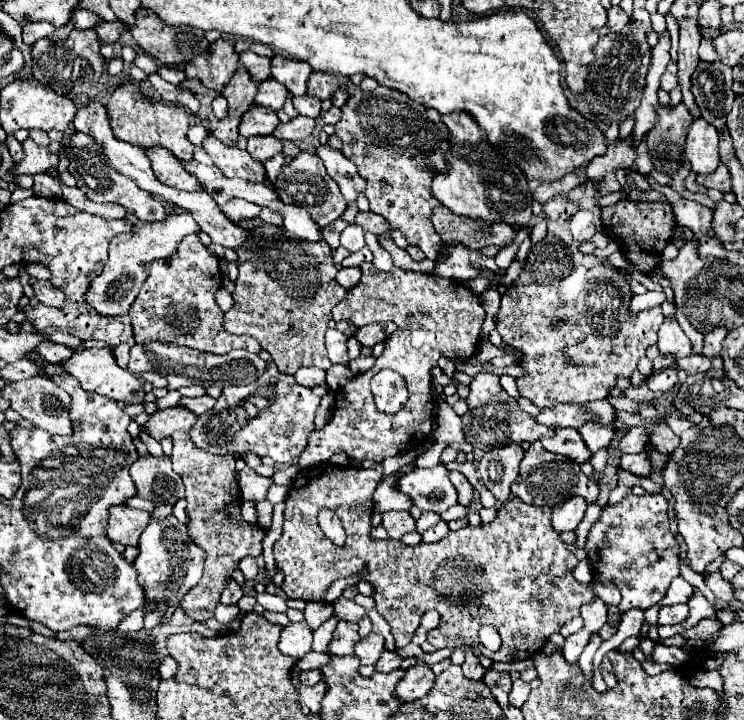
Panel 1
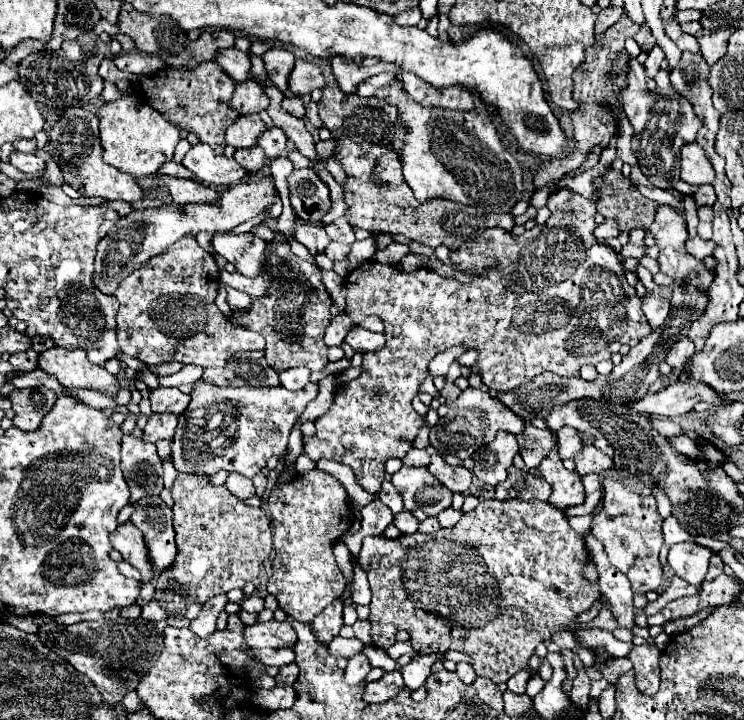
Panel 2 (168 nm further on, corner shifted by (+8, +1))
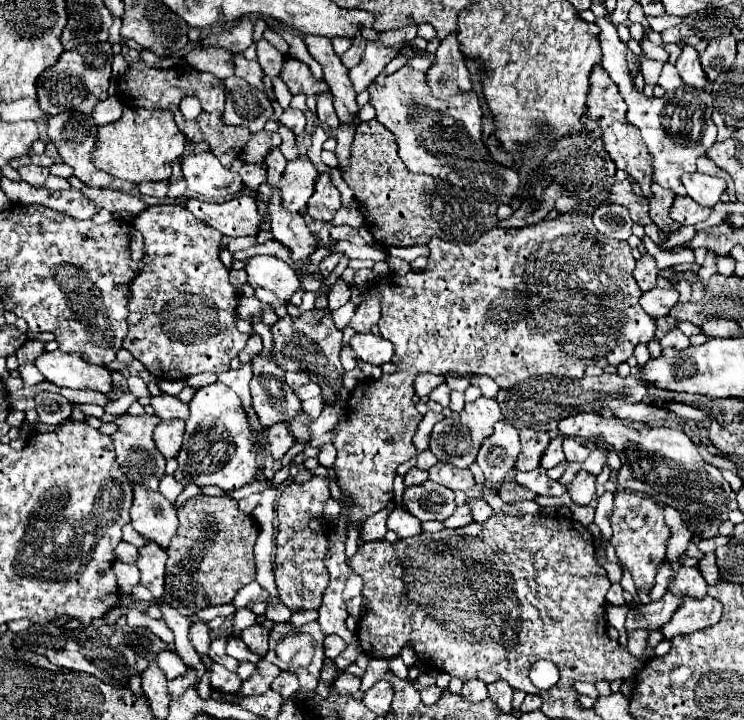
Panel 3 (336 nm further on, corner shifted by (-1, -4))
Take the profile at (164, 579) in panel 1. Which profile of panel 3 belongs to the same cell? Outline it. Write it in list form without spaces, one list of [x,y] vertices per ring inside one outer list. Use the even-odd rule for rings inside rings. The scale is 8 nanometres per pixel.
[[[133,485],[131,525],[143,537],[153,539],[159,547],[167,549],[177,531],[177,513],[169,499],[145,485]]]

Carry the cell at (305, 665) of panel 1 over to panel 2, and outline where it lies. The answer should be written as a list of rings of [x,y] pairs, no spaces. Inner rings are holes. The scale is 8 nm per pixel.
[[[262,648],[262,650],[254,650],[254,656],[266,662],[268,666],[276,666],[276,668],[282,668],[294,662],[294,652],[288,648],[286,650],[264,650]]]

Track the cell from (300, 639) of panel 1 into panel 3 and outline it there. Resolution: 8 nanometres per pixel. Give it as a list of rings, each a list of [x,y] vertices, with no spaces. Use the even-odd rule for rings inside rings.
[[[255,623],[255,625],[247,627],[247,629],[243,629],[239,637],[241,637],[243,643],[247,645],[247,649],[251,649],[253,653],[265,657],[267,647],[269,647],[269,645],[267,645],[267,643],[269,643],[269,631],[267,631],[265,627],[261,627],[259,623]]]

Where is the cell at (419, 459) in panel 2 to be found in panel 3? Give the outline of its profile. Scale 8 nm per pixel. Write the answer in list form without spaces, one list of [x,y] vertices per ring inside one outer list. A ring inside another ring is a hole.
[[[417,467],[409,469],[409,473],[403,477],[405,487],[411,487],[411,485],[423,485],[423,481],[427,481],[427,471],[421,471],[421,469],[417,469]]]

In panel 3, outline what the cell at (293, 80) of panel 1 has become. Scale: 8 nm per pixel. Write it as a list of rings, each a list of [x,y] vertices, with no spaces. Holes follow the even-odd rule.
[[[265,39],[257,41],[257,59],[259,59],[259,65],[265,75],[269,75],[271,79],[279,77],[285,55],[281,51],[277,51],[269,41],[265,41]]]

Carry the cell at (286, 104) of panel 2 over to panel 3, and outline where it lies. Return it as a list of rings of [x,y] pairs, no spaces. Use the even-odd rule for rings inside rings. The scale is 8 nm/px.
[[[291,107],[285,109],[285,111],[281,113],[279,121],[281,121],[287,129],[291,129],[295,137],[303,135],[303,131],[305,131],[305,115],[303,115],[303,111],[299,111],[299,109],[291,109]]]

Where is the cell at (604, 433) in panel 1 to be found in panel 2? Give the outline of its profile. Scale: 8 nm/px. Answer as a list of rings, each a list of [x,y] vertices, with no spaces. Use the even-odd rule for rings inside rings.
[[[562,426],[558,432],[558,452],[560,452],[560,458],[566,460],[566,458],[574,458],[576,452],[580,452],[584,448],[584,440],[580,436],[580,432],[572,426]]]

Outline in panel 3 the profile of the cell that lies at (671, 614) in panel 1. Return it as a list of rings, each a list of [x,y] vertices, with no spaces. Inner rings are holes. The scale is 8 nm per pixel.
[[[703,597],[701,601],[685,599],[683,605],[673,613],[671,621],[667,621],[659,631],[663,639],[671,639],[677,635],[695,633],[699,629],[711,627],[721,619],[721,605],[713,597]]]

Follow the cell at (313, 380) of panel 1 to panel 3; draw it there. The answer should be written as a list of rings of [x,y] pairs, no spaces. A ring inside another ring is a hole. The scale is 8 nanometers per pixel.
[[[285,373],[285,383],[291,389],[297,389],[297,387],[309,383],[309,375],[305,375],[305,373]]]

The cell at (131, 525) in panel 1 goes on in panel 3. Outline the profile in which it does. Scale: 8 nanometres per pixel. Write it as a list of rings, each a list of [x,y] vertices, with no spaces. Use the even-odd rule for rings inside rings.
[[[155,543],[139,549],[139,559],[135,565],[141,571],[141,583],[153,593],[155,599],[161,599],[165,591],[165,561],[167,553]]]

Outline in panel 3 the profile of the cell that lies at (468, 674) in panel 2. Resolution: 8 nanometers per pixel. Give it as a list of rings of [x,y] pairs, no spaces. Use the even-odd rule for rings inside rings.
[[[479,679],[467,681],[467,683],[463,685],[461,695],[463,695],[463,699],[467,699],[467,701],[475,701],[475,703],[477,703],[477,701],[483,701],[483,699],[489,697],[489,693],[487,693],[487,685],[485,685],[483,681],[479,681]]]

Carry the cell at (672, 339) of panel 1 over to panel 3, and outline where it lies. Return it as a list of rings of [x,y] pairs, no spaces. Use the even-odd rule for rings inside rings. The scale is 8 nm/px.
[[[653,287],[649,291],[645,291],[639,299],[641,307],[651,315],[651,317],[665,317],[669,315],[671,307],[677,303],[679,299],[679,291],[675,289],[661,289],[661,287]]]

